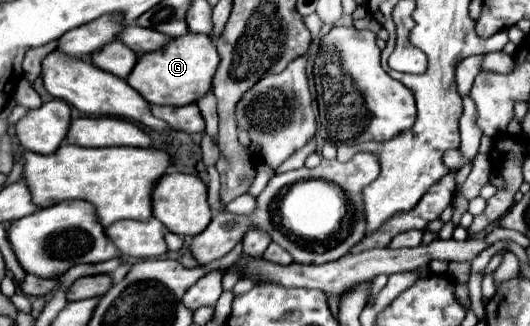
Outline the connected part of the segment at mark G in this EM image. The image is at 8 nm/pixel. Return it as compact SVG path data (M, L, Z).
M187 34L169 42L163 50L139 56L137 66L127 78L129 86L135 88L151 104L185 106L195 104L197 98L211 92L211 78L219 66L219 54L213 40L205 34Z

